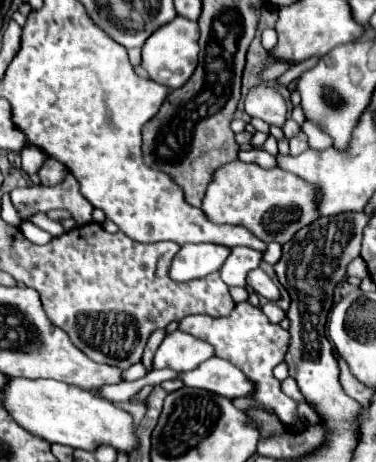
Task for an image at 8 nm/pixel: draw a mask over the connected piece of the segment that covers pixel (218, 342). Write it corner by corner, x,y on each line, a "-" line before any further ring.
240,302
236,304
234,312
226,318
212,318
212,316
186,316
180,320
178,330
188,332
204,342
208,342
210,346
214,346
214,354
232,362
234,366
238,366
244,376
252,382
252,392
250,398
258,400
260,404
272,408
276,412
276,416
292,430
300,428
300,418
296,412
296,404
282,394
280,390
280,382
274,378
272,370
276,364
280,364
288,352
290,346
290,332
286,332
282,326
274,326
260,308
250,306
248,302

